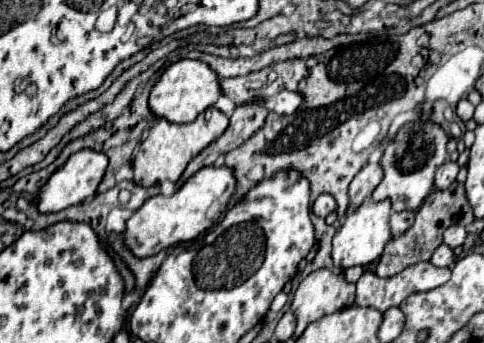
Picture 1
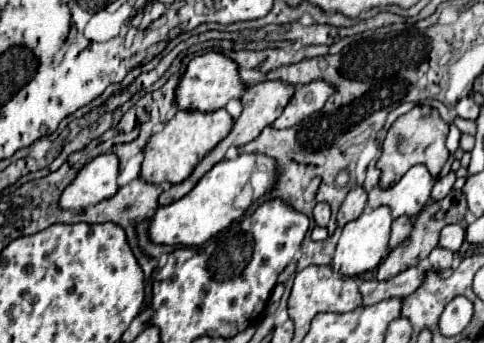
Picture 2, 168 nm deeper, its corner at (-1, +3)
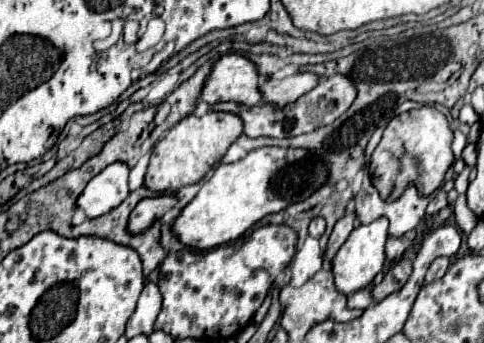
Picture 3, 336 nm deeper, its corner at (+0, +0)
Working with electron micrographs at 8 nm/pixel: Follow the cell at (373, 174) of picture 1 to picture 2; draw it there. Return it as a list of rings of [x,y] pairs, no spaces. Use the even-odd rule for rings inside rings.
[[[354,186],[354,188],[348,192],[348,196],[346,196],[346,200],[342,202],[342,206],[340,206],[340,212],[338,212],[338,226],[342,228],[346,222],[356,220],[356,218],[362,214],[366,202],[368,202],[366,190],[364,190],[362,186]]]

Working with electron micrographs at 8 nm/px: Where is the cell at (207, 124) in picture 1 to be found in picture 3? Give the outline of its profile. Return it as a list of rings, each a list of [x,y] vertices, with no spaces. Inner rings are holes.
[[[207,111],[205,115],[187,115],[181,119],[167,135],[155,145],[151,161],[145,175],[145,185],[151,191],[179,191],[185,185],[199,183],[225,155],[231,143],[243,133],[243,121],[235,113],[215,113]]]

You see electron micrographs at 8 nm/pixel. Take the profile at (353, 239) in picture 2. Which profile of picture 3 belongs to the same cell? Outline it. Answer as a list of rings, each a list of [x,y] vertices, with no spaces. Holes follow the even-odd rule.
[[[377,219],[369,225],[359,225],[351,231],[349,239],[343,243],[343,247],[337,251],[333,259],[333,275],[335,275],[335,287],[343,295],[353,295],[359,289],[365,289],[375,275],[383,269],[385,265],[385,241],[389,237],[387,233],[387,219]]]

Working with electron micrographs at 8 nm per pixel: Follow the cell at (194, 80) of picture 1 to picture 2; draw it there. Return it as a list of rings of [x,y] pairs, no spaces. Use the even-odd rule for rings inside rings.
[[[208,52],[202,56],[196,56],[188,62],[178,86],[174,102],[180,110],[200,110],[200,112],[214,112],[218,108],[224,108],[232,98],[240,98],[244,92],[244,86],[238,78],[238,66],[228,60],[224,54]]]

